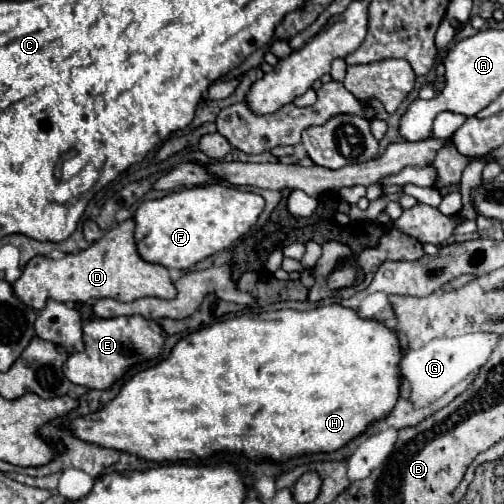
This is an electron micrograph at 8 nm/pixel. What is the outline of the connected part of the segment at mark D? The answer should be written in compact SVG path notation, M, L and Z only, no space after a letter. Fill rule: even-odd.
M125 220L113 228L109 228L101 240L93 242L87 250L79 252L79 254L65 254L59 260L47 258L47 256L35 256L27 262L21 278L13 284L13 292L19 300L23 300L27 306L41 310L45 308L47 300L59 300L59 302L89 302L89 300L99 300L99 298L115 298L119 302L131 302L143 296L155 296L155 298L173 298L177 296L177 290L169 278L169 270L165 266L159 264L151 264L145 262L135 246L135 222L133 220Z

